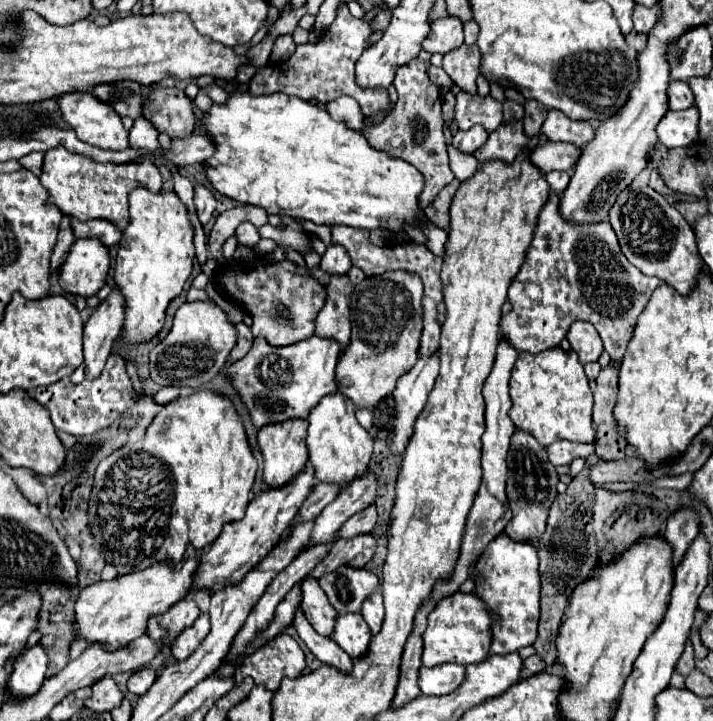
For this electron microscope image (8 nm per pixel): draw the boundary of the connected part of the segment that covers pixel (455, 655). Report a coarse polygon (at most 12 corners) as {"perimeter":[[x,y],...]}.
{"perimeter":[[476,593],[436,603],[422,665],[470,665],[490,651],[492,615]]}

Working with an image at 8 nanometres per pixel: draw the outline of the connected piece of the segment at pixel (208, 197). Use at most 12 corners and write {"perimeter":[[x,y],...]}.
{"perimeter":[[194,183],[194,205],[206,225],[216,209],[216,199],[204,183]]}

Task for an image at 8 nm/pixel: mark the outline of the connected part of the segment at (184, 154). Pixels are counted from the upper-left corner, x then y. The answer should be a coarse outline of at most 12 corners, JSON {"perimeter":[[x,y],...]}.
{"perimeter":[[210,135],[172,139],[174,165],[204,163],[216,151]]}

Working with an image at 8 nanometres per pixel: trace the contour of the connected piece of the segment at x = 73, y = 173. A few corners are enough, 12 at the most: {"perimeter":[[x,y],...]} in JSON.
{"perimeter":[[44,153],[48,201],[78,221],[128,227],[130,191],[162,189],[148,157],[98,163]]}

